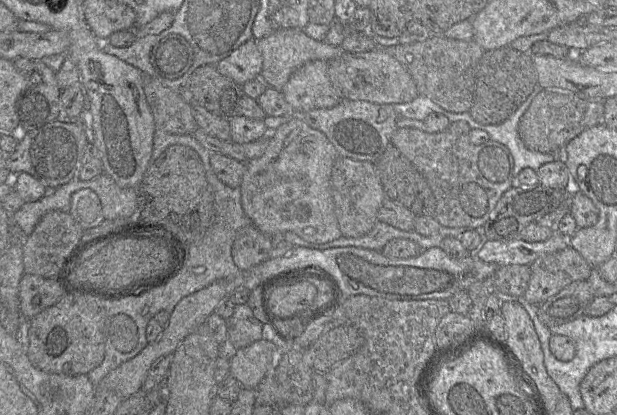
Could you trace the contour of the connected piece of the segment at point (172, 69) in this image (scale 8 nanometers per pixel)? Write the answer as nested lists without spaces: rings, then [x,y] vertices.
[[[170,34],[156,43],[150,52],[150,63],[164,78],[177,79],[184,75],[193,63],[191,45],[179,34]]]

